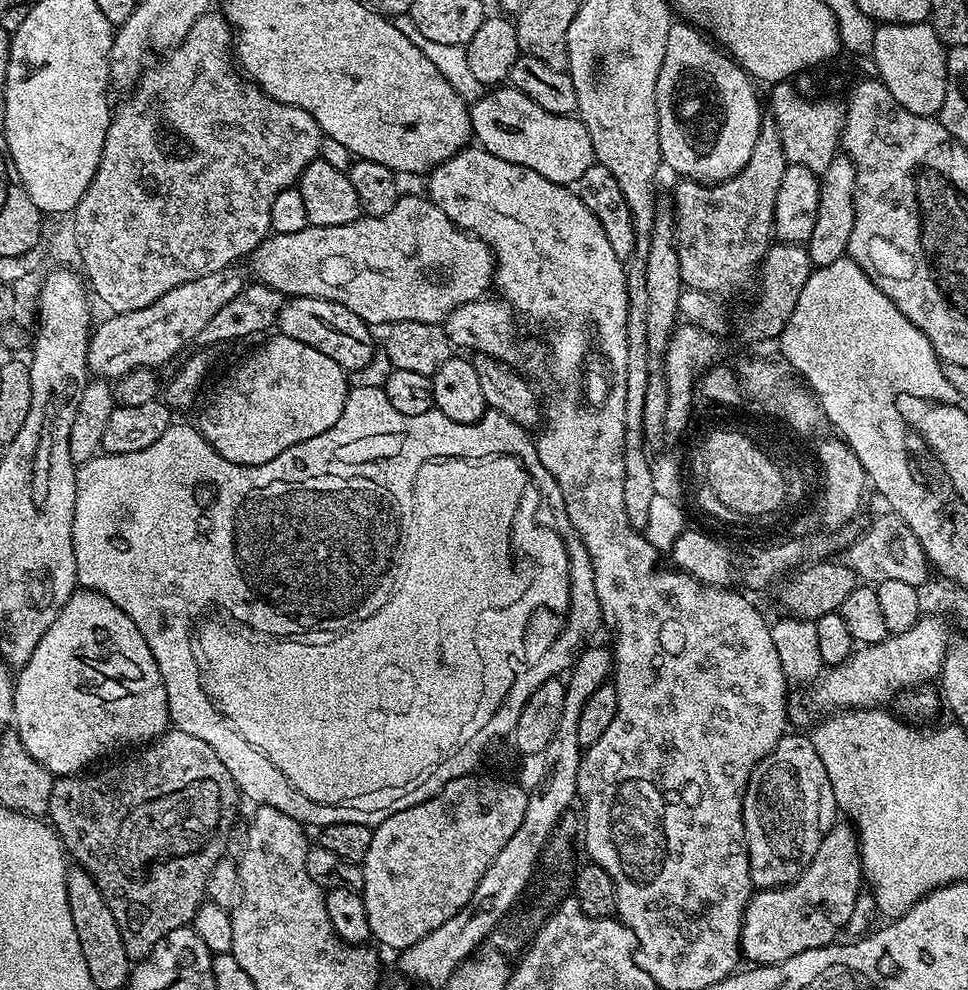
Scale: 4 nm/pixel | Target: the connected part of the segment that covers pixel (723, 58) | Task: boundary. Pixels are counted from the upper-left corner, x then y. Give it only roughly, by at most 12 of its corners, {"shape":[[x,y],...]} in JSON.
{"shape":[[672,23],[656,87],[663,167],[707,185],[750,162],[752,77]]}

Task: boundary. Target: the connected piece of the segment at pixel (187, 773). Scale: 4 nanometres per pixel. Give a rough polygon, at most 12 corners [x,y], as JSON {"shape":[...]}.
{"shape":[[179,727],[53,779],[47,819],[143,960],[242,797]]}

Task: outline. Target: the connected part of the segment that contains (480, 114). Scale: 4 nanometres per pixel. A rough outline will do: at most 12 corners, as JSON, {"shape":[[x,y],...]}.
{"shape":[[517,88],[471,105],[472,135],[494,158],[565,186],[596,163],[575,115]]}

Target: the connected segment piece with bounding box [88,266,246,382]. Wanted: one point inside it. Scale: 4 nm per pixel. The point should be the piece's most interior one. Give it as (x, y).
(136, 339)

